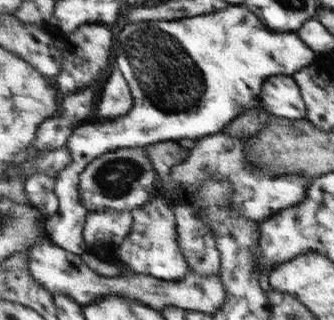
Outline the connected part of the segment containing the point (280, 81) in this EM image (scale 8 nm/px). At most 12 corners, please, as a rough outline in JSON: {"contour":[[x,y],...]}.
{"contour":[[294,76],[265,81],[261,103],[274,116],[307,118]]}

